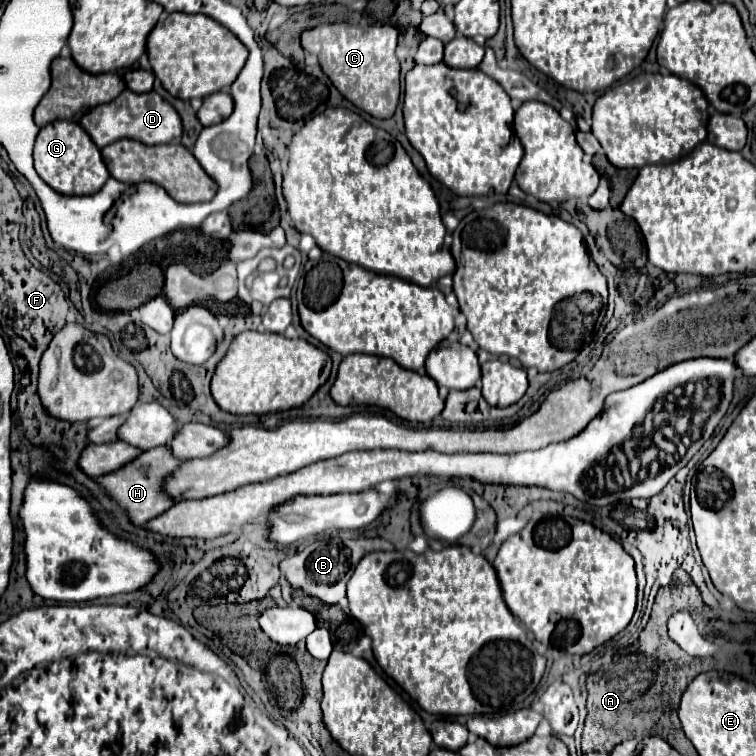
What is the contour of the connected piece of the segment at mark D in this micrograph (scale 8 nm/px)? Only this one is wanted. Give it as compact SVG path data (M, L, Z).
M124 90L112 102L100 104L100 106L88 110L80 120L80 126L88 132L88 136L92 138L92 142L98 148L104 148L122 138L138 140L148 146L168 144L172 140L178 140L182 134L182 122L180 122L178 112L162 96L158 96L156 92L136 94L132 90Z

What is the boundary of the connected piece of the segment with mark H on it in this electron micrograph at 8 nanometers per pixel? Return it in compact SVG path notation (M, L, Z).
M162 446L162 448L154 448L154 450L148 450L140 456L136 456L132 462L128 462L120 470L108 472L108 474L92 478L92 480L96 484L100 484L104 488L104 492L126 512L126 516L132 524L142 526L172 506L172 500L162 490L162 476L172 472L176 466L180 466L180 462L182 460L172 456L170 448Z

